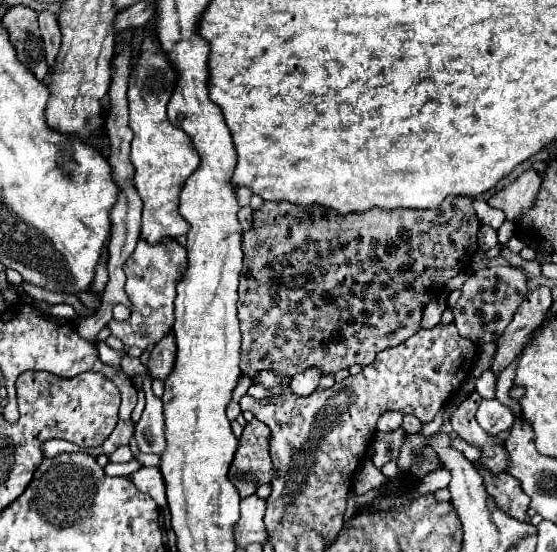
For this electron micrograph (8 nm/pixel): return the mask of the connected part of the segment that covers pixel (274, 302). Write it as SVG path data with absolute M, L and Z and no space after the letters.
M447 197L447 221L441 209L369 209L343 217L321 205L293 213L291 203L265 201L253 211L253 227L241 237L243 269L237 301L243 337L241 373L255 377L261 371L273 371L295 377L311 367L337 373L351 365L369 365L379 351L407 341L421 329L425 305L445 289L451 277L471 265L479 249L479 227L469 197Z

